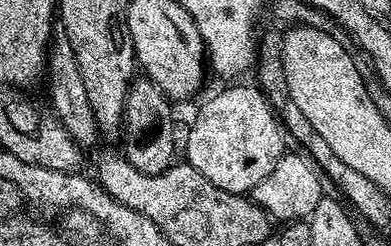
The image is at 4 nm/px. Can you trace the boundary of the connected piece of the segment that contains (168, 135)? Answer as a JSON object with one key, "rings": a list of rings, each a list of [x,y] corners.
{"rings":[[[145,75],[135,76],[130,84],[128,99],[126,100],[126,114],[122,117],[122,140],[126,143],[124,156],[136,171],[144,175],[160,175],[168,171],[175,164],[176,150],[174,148],[174,118],[175,106],[169,97],[152,83],[152,79]]]}

